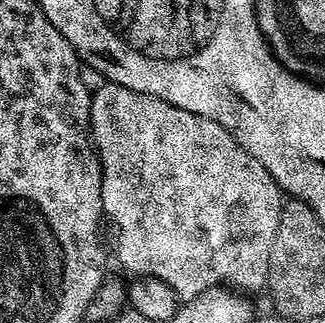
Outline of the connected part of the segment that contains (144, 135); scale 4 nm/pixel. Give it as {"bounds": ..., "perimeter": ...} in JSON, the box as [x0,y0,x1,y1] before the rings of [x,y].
{"bounds":[91,82,285,302],"perimeter":[[[103,82],[100,85],[99,89],[97,87],[94,89],[91,97],[91,138],[95,151],[99,154],[101,166],[103,215],[108,221],[111,219],[115,223],[115,236],[119,239],[120,262],[129,271],[135,272],[131,274],[136,277],[161,278],[183,302],[224,282],[231,286],[238,286],[240,289],[264,289],[268,285],[269,254],[273,250],[273,240],[277,235],[277,226],[281,222],[282,208],[285,203],[285,193],[278,182],[267,173],[265,166],[261,166],[261,162],[257,162],[257,158],[253,158],[253,154],[249,154],[236,142],[234,134],[225,130],[225,126],[221,126],[216,120],[201,118],[201,114],[181,110],[181,106],[173,106],[173,102],[153,98],[153,94],[129,90],[120,84]]]}

